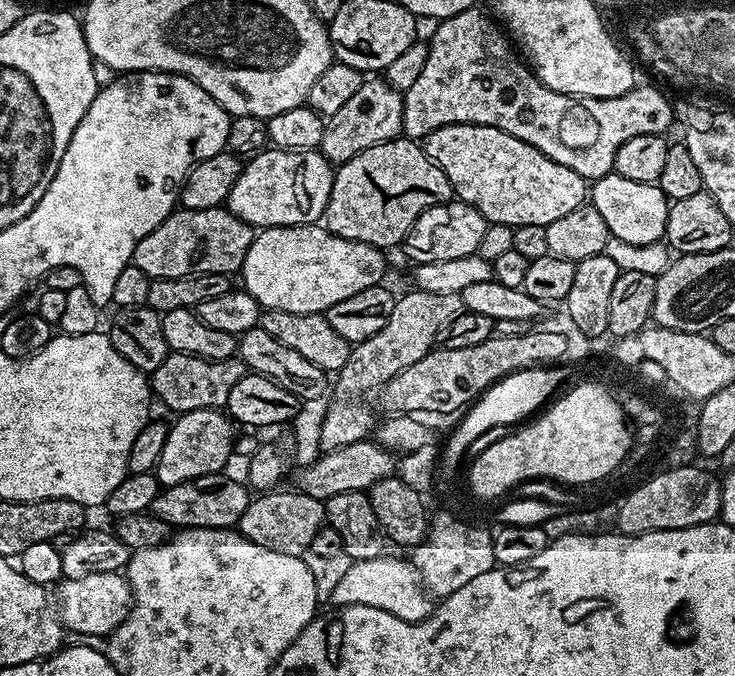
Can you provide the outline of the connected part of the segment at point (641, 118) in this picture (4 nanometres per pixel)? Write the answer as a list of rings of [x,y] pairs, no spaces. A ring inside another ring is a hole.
[[[467,8],[435,25],[432,40],[427,41],[428,53],[422,72],[415,79],[414,86],[403,93],[401,129],[405,137],[420,142],[434,130],[451,124],[490,126],[534,146],[534,150],[546,154],[546,158],[562,166],[570,166],[570,170],[591,182],[613,171],[618,149],[625,142],[630,142],[630,138],[638,138],[638,134],[664,136],[667,128],[674,124],[673,101],[668,101],[652,84],[637,83],[626,94],[618,94],[614,98],[571,96],[550,90],[521,59],[517,49],[508,45],[509,37],[502,31],[501,25],[487,11],[479,12],[478,8]]]

